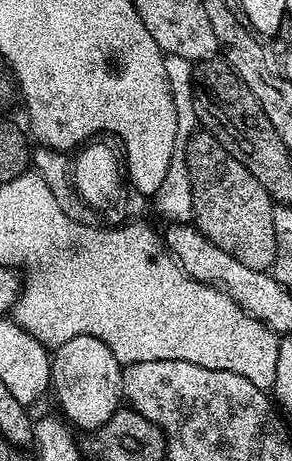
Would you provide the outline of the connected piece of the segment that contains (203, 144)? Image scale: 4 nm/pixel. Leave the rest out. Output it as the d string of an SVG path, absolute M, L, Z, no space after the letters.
M199 129L185 139L188 176L192 180L192 219L198 225L198 234L216 244L228 256L240 260L244 268L269 271L276 256L276 236L272 228L275 201L268 191L212 136Z

